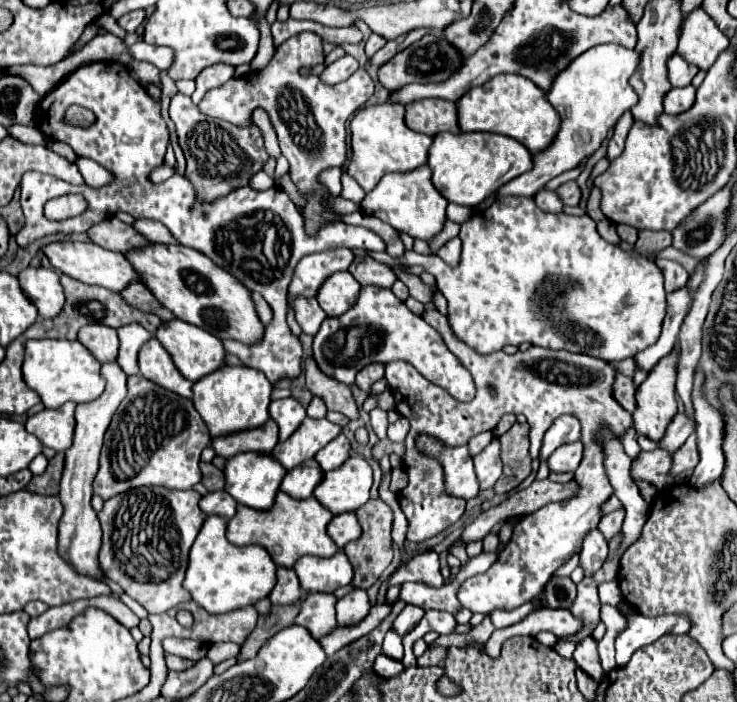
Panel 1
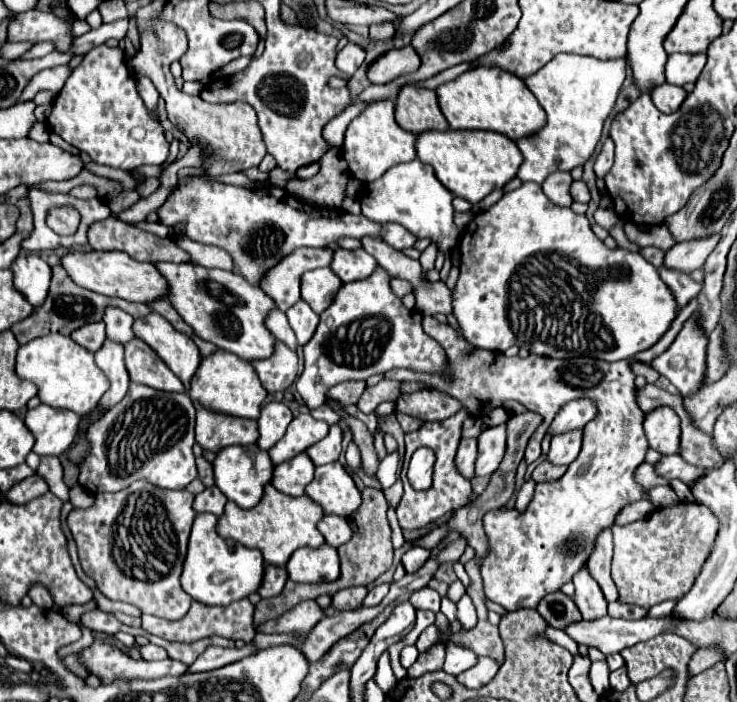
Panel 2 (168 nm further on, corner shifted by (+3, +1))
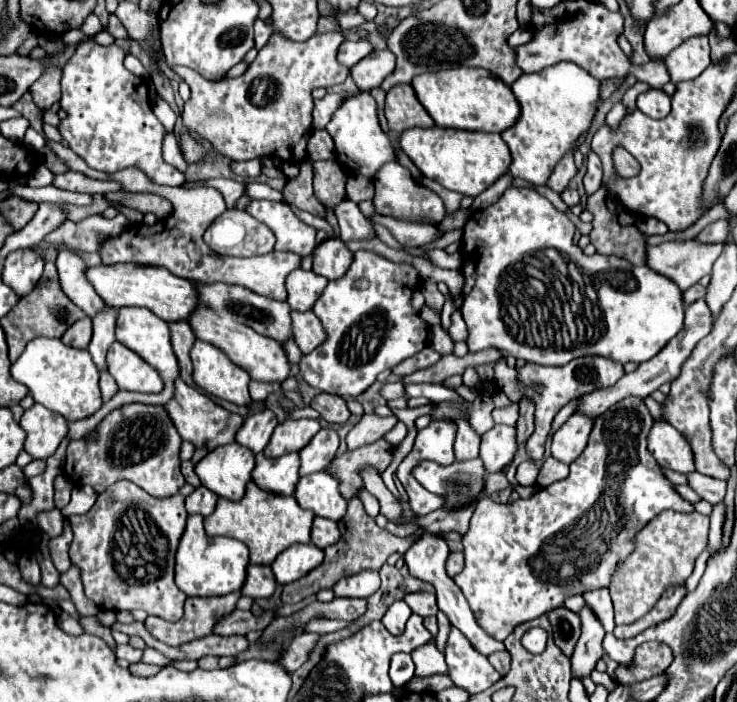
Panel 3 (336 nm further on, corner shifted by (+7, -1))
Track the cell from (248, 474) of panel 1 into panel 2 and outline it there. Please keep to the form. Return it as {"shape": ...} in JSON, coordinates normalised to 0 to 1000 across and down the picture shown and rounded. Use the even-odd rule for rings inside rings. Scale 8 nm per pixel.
{"shape":[[[313,634],[294,645],[289,657],[289,674],[292,674],[292,691],[305,702],[305,708],[319,714],[324,722],[341,725],[346,717],[351,717],[357,694],[368,685],[370,660],[365,654],[365,645],[351,640],[349,634],[335,634],[335,637]]]}

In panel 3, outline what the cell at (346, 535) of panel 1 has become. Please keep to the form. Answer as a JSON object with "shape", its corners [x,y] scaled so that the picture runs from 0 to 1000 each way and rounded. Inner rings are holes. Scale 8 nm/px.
{"shape":[[[427,736],[425,754],[422,754],[422,774],[441,782],[452,774],[460,771],[460,751],[457,742],[441,739],[441,736]]]}

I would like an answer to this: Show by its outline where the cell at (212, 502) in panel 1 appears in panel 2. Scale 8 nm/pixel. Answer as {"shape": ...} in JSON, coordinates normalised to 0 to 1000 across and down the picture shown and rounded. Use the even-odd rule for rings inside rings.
{"shape":[[[284,694],[278,697],[275,702],[265,705],[265,714],[262,714],[262,725],[267,731],[289,731],[289,734],[303,734],[303,725],[305,725],[305,717],[308,717],[308,708],[294,697],[294,694]]]}

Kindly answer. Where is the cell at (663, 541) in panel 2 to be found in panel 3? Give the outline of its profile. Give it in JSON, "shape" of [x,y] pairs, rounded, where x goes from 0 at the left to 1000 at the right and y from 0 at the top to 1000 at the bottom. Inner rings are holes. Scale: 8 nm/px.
{"shape":[[[897,728],[891,739],[883,739],[878,751],[862,759],[862,782],[851,796],[845,796],[829,822],[829,853],[834,865],[834,887],[856,887],[872,879],[891,859],[894,848],[905,842],[905,836],[927,833],[929,825],[940,816],[946,793],[954,788],[959,776],[962,759],[962,736],[951,731],[916,731]]]}

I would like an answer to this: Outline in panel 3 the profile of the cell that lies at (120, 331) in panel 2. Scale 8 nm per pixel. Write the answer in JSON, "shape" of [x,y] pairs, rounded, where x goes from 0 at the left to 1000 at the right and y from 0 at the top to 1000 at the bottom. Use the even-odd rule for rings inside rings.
{"shape":[[[83,355],[77,363],[77,386],[80,386],[80,400],[85,415],[99,426],[115,446],[118,452],[129,452],[134,443],[140,443],[142,432],[140,426],[129,417],[126,406],[115,397],[115,375],[102,358]]]}

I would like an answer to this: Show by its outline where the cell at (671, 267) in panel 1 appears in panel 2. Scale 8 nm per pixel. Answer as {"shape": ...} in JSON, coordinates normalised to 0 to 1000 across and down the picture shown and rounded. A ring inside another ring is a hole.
{"shape":[[[978,332],[954,338],[954,340],[935,340],[919,346],[913,355],[905,358],[902,363],[902,377],[910,377],[913,383],[927,383],[929,389],[938,389],[943,383],[951,383],[962,360],[970,355],[976,346]]]}

